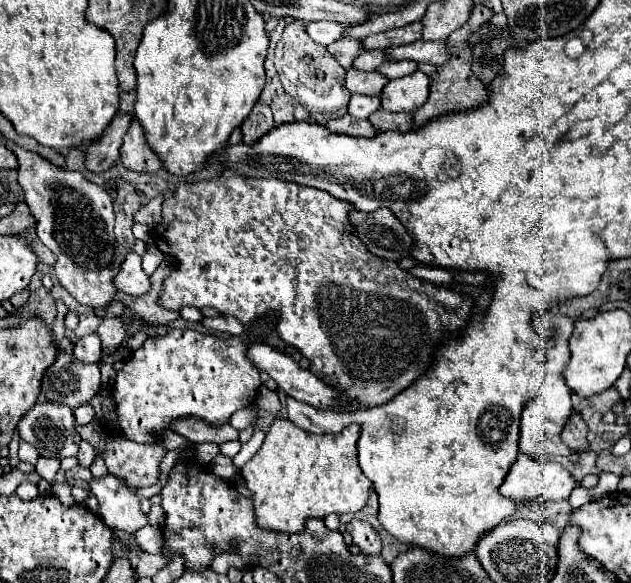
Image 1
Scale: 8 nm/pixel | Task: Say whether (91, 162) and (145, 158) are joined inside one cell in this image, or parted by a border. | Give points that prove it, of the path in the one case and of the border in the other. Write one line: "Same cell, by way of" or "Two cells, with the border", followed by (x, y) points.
Two cells, with the border (120, 163), (120, 149), (123, 145), (123, 138), (124, 135), (126, 135), (126, 133), (128, 132), (128, 129), (130, 128), (133, 116)

